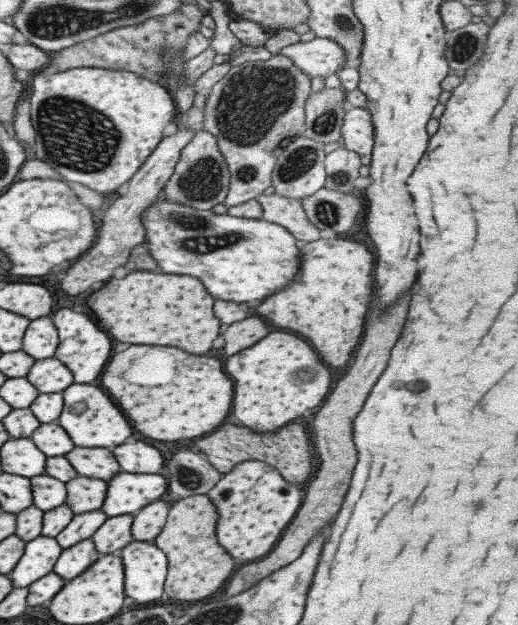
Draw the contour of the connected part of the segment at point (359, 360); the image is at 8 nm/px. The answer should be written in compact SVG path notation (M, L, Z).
M407 292L407 296L389 312L389 316L377 316L373 326L365 332L365 338L362 338L363 342L360 342L353 359L344 368L343 376L335 384L335 388L330 391L327 402L319 408L319 412L313 418L313 430L315 430L313 434L315 434L315 446L317 446L317 452L319 452L321 466L319 466L317 478L311 480L309 486L307 486L307 494L305 494L305 500L303 500L303 504L301 504L301 508L297 512L295 524L293 522L289 524L285 534L281 536L281 542L277 542L277 546L271 550L269 556L265 556L259 562L243 566L237 572L237 576L233 574L229 578L227 588L225 588L227 596L235 596L237 592L243 592L243 590L251 588L253 584L257 584L257 580L263 580L271 572L275 572L275 570L283 568L285 564L291 564L293 560L297 560L297 556L301 556L305 544L317 534L317 530L321 531L329 528L329 524L336 519L339 508L343 504L345 492L349 488L353 468L357 464L358 452L352 435L352 422L363 408L371 388L373 388L373 385L381 376L381 372L385 370L387 362L389 362L389 352L395 346L397 338L401 336L401 328L405 324L405 316L407 316L407 310L409 310L409 300L411 300L411 294Z

